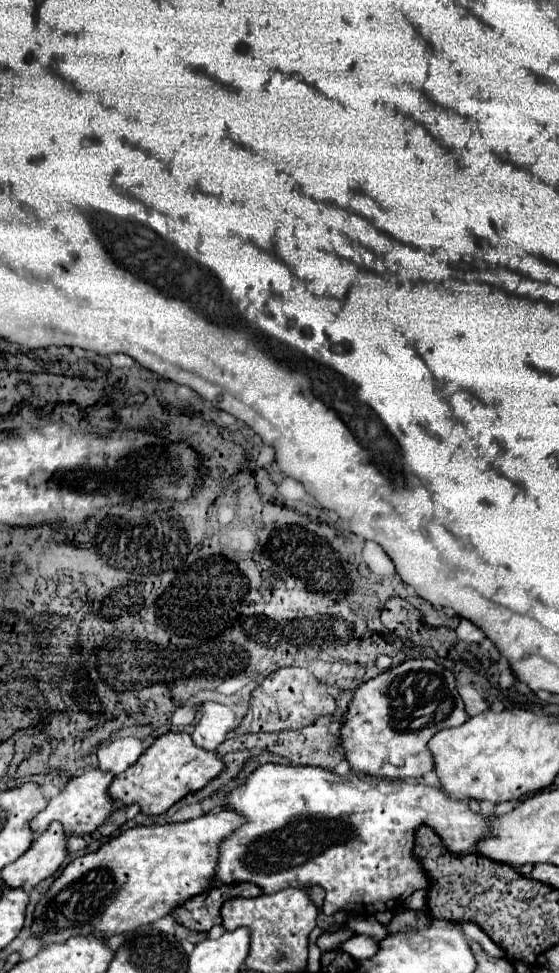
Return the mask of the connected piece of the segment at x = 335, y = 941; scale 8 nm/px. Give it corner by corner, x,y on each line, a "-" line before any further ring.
342,928
342,930
336,930
336,932
332,932
332,934
322,934
322,936
316,940
316,944
318,944
318,948
320,948
322,952
326,952
326,950
338,948
340,942
344,942
344,940
348,940
348,938
352,938
352,936
354,936
352,930

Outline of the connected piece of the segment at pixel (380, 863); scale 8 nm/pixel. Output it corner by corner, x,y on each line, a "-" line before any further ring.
292,764
258,766
244,784
226,794
226,808
244,816
246,822
218,846
218,866
214,876
222,884
252,882
260,886
264,894
272,894
288,886
302,888
318,884
326,890
322,906
326,916
336,912
376,914
392,910
404,904
412,892
428,888
426,870
413,855
416,830
420,826
436,830
444,848
454,856
470,854
476,842
488,836
490,826
490,820
472,812
464,800
454,800
440,788
432,788
422,782
412,784
406,780
384,780
356,774
342,778
322,768

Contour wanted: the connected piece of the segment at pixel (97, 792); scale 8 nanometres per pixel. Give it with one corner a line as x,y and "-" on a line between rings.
88,770
80,776
70,778
66,788
56,798
52,798
48,802
48,806
32,820
32,832
40,834
50,826
50,822
60,822
64,826
66,838
92,834
100,824
104,824
104,820
114,810
114,802
108,796
108,786
112,780
114,780
114,776
110,772
102,772
102,770

